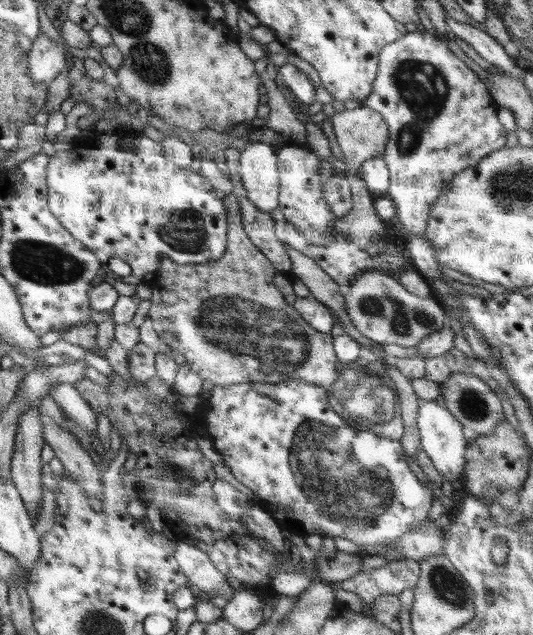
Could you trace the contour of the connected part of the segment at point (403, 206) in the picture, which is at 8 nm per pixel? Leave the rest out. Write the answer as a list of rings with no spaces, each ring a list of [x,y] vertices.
[[[408,32],[397,41],[385,45],[378,62],[371,93],[363,105],[380,113],[388,125],[389,139],[382,155],[390,175],[386,195],[395,203],[395,222],[401,231],[408,235],[425,236],[429,212],[440,195],[443,181],[478,165],[484,157],[505,147],[508,132],[497,118],[495,101],[485,84],[437,36],[428,32]]]

